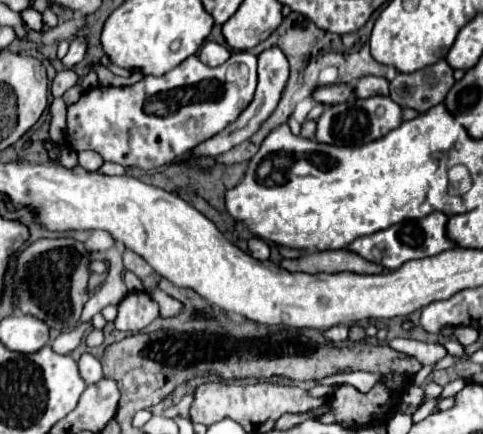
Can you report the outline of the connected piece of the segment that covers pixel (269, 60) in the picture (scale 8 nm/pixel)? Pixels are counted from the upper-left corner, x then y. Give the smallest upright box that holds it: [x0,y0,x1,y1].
[194,46,290,158]

